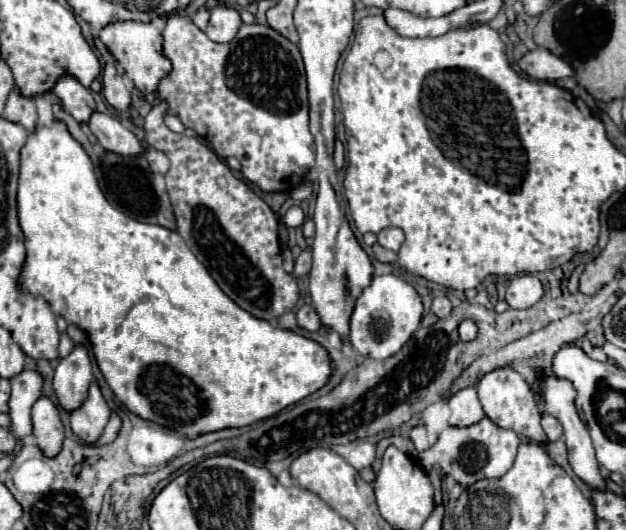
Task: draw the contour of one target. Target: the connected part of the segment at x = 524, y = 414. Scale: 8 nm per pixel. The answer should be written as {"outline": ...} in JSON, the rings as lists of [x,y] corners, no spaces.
{"outline":[[[503,366],[503,368],[495,368],[491,372],[487,372],[479,382],[477,382],[477,394],[479,394],[479,402],[485,410],[485,414],[501,428],[509,428],[515,430],[519,436],[531,438],[535,442],[547,442],[545,432],[541,430],[541,412],[535,404],[535,398],[525,382],[525,378],[513,370],[511,366]]]}

